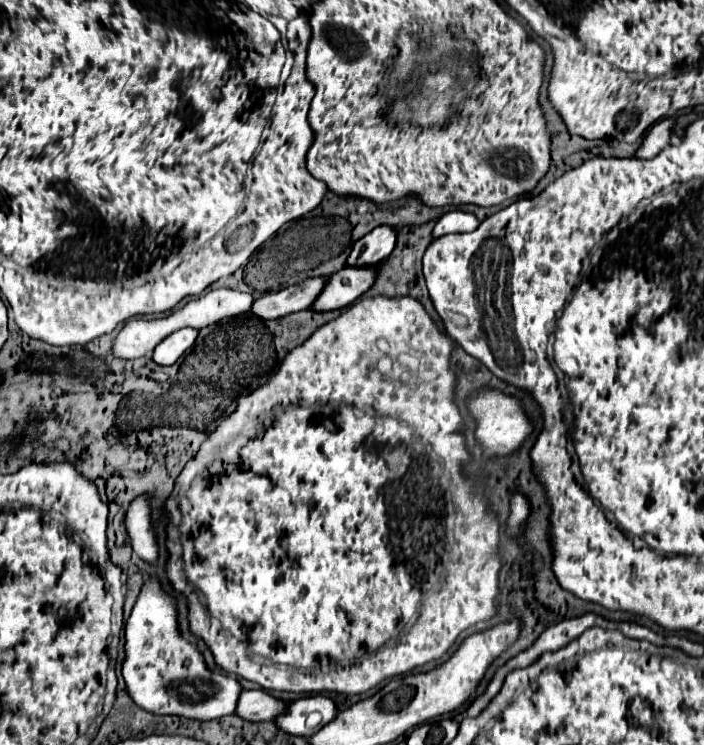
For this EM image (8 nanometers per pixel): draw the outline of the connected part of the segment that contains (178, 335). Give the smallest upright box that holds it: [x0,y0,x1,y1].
[153,329,197,365]

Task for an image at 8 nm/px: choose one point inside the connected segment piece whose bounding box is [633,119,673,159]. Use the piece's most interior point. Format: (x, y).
(659, 136)

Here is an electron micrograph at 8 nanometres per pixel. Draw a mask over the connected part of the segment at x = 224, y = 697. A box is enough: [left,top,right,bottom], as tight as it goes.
[121,579,241,721]

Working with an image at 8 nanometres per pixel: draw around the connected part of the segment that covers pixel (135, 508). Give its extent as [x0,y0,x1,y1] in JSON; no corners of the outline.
[127,497,157,561]

